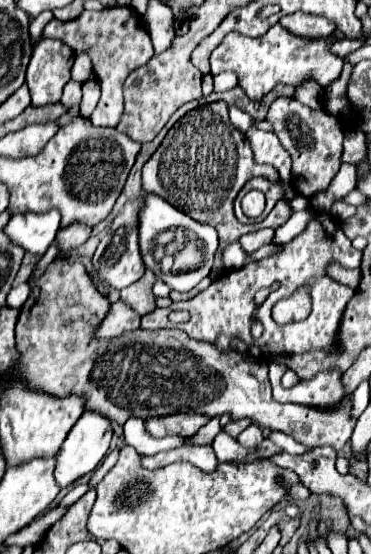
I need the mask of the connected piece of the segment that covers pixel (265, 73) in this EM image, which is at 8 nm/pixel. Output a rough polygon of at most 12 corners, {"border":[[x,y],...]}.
{"border":[[276,24],[260,38],[226,34],[212,76],[234,72],[250,100],[280,82],[320,86],[344,62],[324,40]]}

